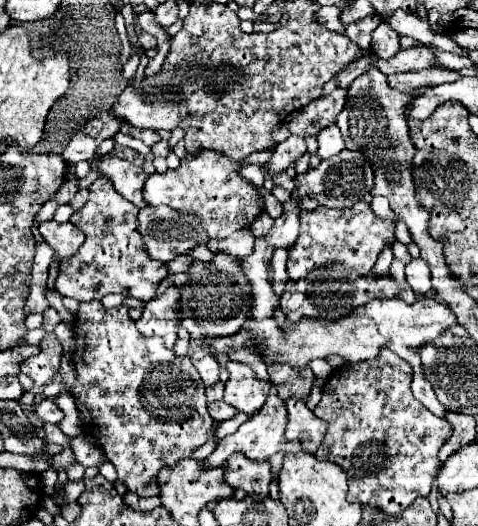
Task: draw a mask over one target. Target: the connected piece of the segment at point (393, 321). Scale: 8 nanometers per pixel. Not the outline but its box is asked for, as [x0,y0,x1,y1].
[214,299,456,417]

